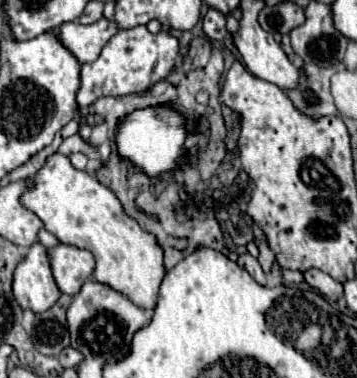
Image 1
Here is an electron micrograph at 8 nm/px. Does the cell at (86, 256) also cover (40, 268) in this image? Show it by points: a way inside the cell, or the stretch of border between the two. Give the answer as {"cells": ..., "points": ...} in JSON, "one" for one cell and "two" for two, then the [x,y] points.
{"cells":"two","points":[[48,249],[48,257],[51,263],[52,273],[55,282],[57,283],[57,286],[59,287],[59,290],[62,293]]}

